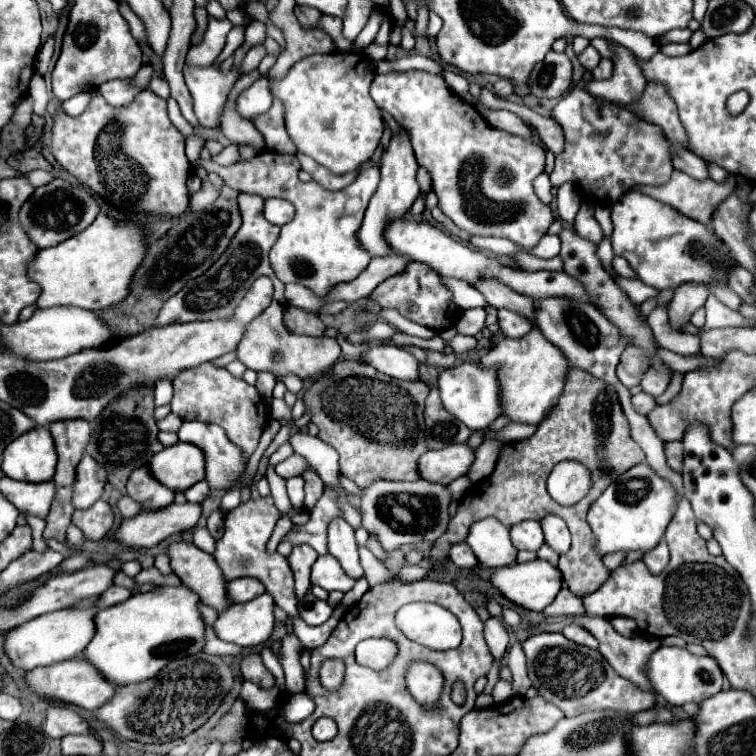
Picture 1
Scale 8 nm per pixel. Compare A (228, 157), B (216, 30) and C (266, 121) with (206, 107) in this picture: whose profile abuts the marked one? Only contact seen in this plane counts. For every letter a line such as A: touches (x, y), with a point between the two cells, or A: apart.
A: apart
B: touches (199, 65)
C: apart

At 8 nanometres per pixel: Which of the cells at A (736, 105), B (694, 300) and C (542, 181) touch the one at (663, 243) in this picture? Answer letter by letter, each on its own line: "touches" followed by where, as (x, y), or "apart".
A: apart
B: touches (693, 282)
C: apart

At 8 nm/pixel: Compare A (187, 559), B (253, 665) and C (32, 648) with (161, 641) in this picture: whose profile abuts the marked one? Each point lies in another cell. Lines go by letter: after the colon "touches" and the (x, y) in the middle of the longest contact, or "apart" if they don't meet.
A: touches (193, 590)
B: apart
C: touches (94, 620)

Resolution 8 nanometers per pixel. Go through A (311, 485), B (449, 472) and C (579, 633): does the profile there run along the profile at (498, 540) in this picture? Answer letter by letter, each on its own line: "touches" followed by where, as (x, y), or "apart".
A: apart
B: apart
C: apart

